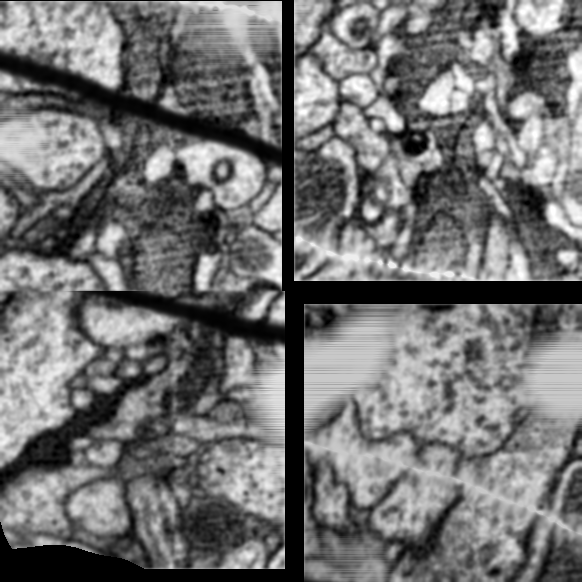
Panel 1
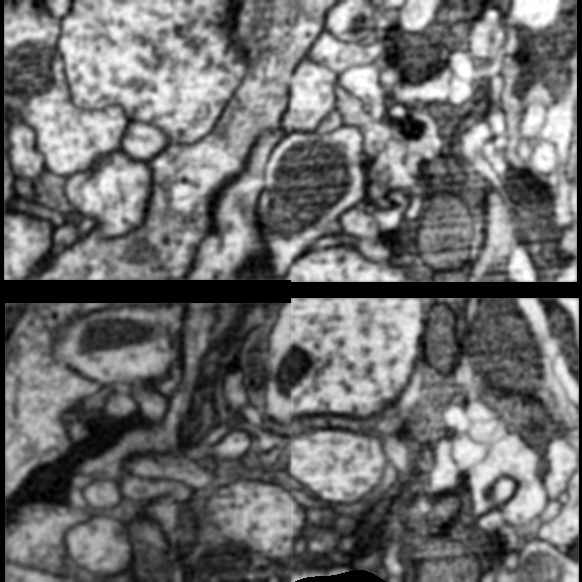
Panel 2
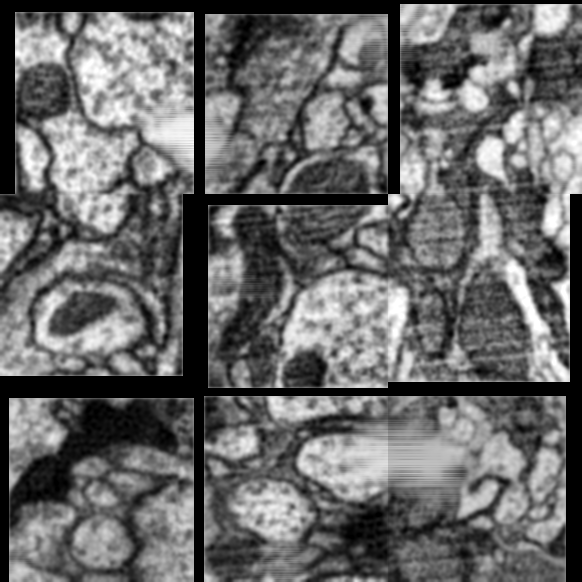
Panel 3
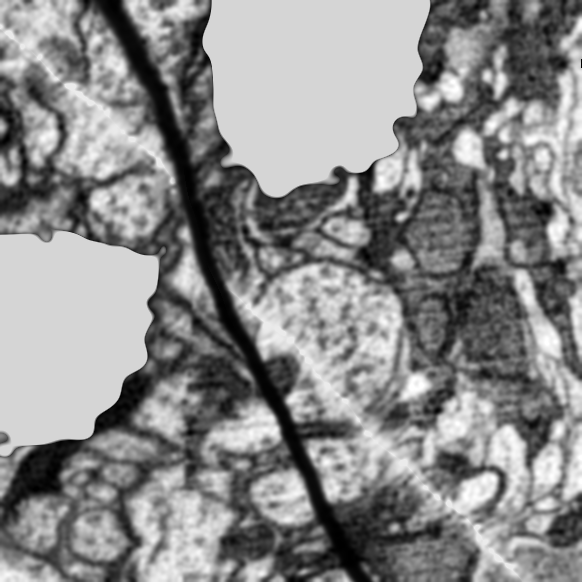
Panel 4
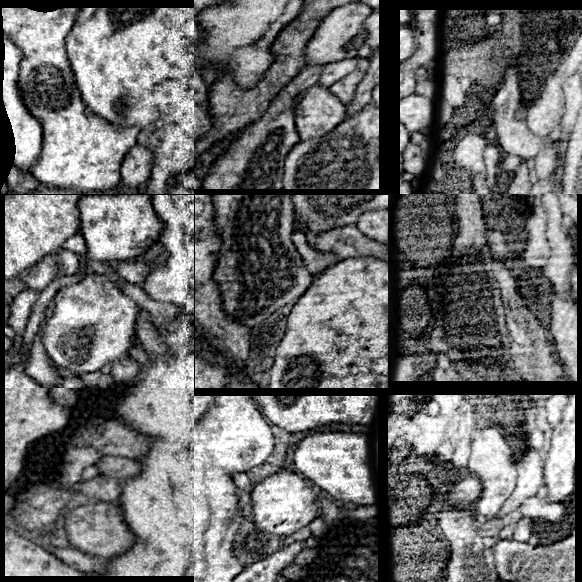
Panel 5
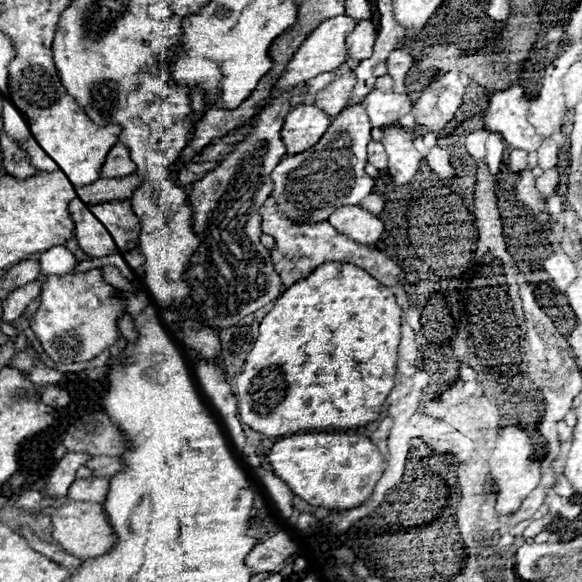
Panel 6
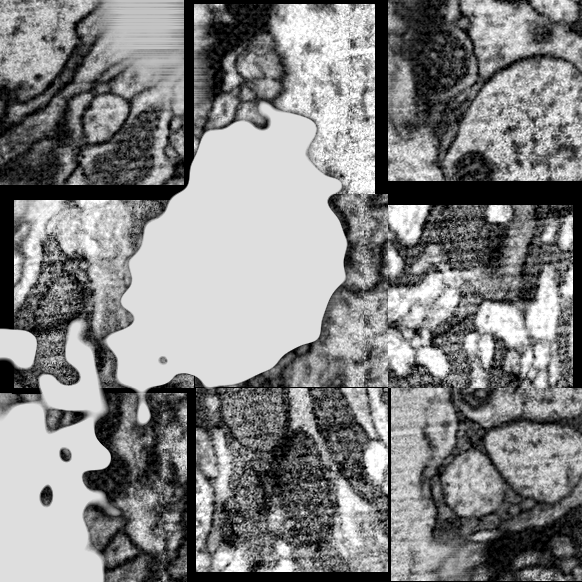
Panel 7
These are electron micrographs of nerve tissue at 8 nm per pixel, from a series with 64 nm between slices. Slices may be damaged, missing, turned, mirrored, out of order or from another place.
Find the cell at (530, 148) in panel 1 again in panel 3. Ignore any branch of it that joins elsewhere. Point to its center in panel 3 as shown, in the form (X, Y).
(552, 123)

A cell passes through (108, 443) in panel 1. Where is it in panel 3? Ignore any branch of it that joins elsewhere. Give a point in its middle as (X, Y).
(97, 493)

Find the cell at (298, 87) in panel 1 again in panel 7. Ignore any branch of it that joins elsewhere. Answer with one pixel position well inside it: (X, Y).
(106, 115)

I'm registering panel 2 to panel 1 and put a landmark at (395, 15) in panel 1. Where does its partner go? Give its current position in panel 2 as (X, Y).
(396, 10)

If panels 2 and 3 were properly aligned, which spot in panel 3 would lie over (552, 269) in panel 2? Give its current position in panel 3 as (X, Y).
(544, 272)

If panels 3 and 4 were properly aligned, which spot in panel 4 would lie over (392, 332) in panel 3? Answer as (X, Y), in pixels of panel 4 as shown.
(390, 339)

